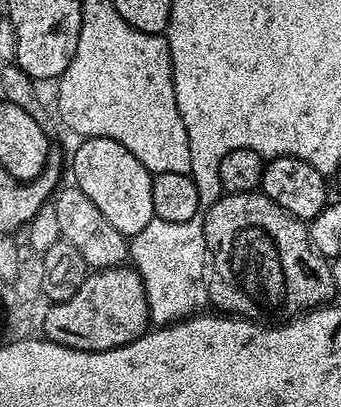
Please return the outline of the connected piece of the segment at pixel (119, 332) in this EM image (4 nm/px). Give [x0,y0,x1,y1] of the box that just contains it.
[42,266,148,352]

